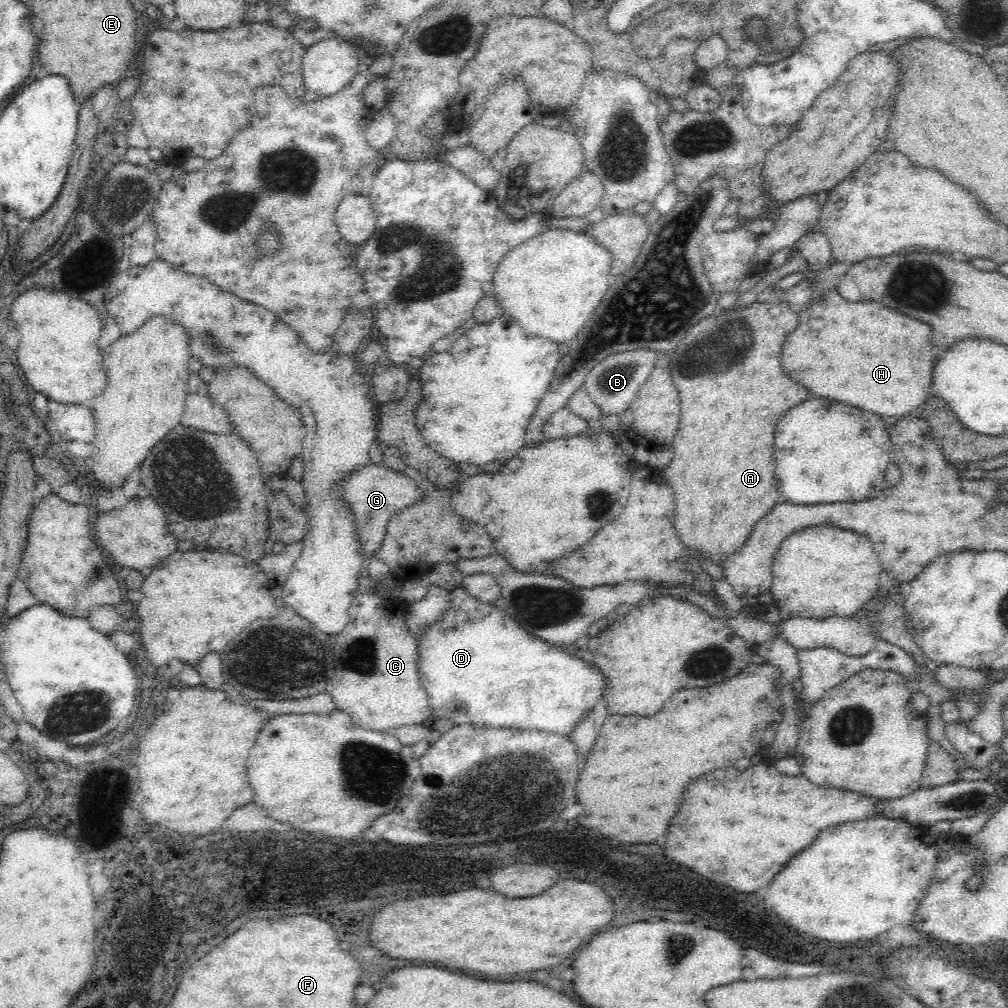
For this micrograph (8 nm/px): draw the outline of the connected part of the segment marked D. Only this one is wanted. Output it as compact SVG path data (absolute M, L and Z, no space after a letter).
M464 587L449 593L451 603L445 615L417 640L420 682L428 693L434 718L452 720L455 725L538 729L570 738L574 727L598 702L603 702L606 684L600 669L575 653L526 632L504 608L478 600Z

